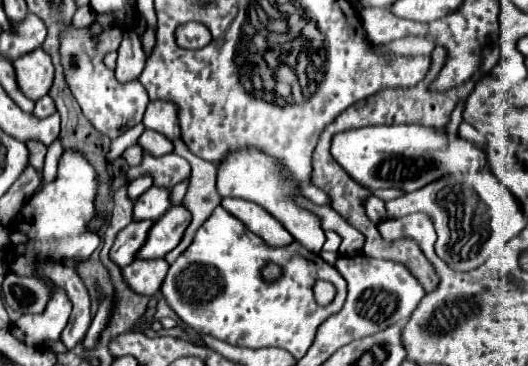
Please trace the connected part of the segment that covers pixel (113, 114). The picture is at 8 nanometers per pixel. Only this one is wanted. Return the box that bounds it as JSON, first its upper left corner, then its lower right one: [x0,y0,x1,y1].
[60,25,150,139]

